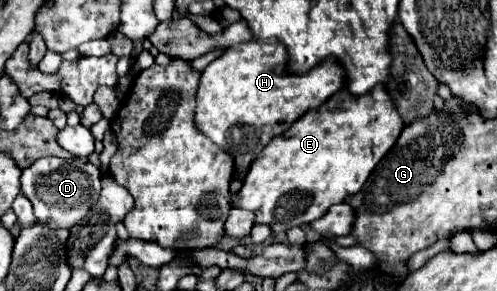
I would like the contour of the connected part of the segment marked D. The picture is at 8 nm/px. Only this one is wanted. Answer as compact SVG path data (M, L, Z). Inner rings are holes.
M44 157L22 171L22 195L26 195L32 201L36 219L44 227L50 229L72 227L76 225L76 221L80 221L80 217L88 213L88 209L100 197L100 169L92 165L88 159Z

